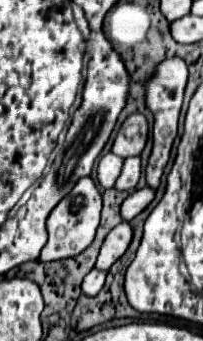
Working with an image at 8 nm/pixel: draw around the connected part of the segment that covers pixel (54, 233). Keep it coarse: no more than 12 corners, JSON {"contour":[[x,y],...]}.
{"contour":[[83,177],[47,217],[39,261],[79,255],[99,227],[101,195]]}

